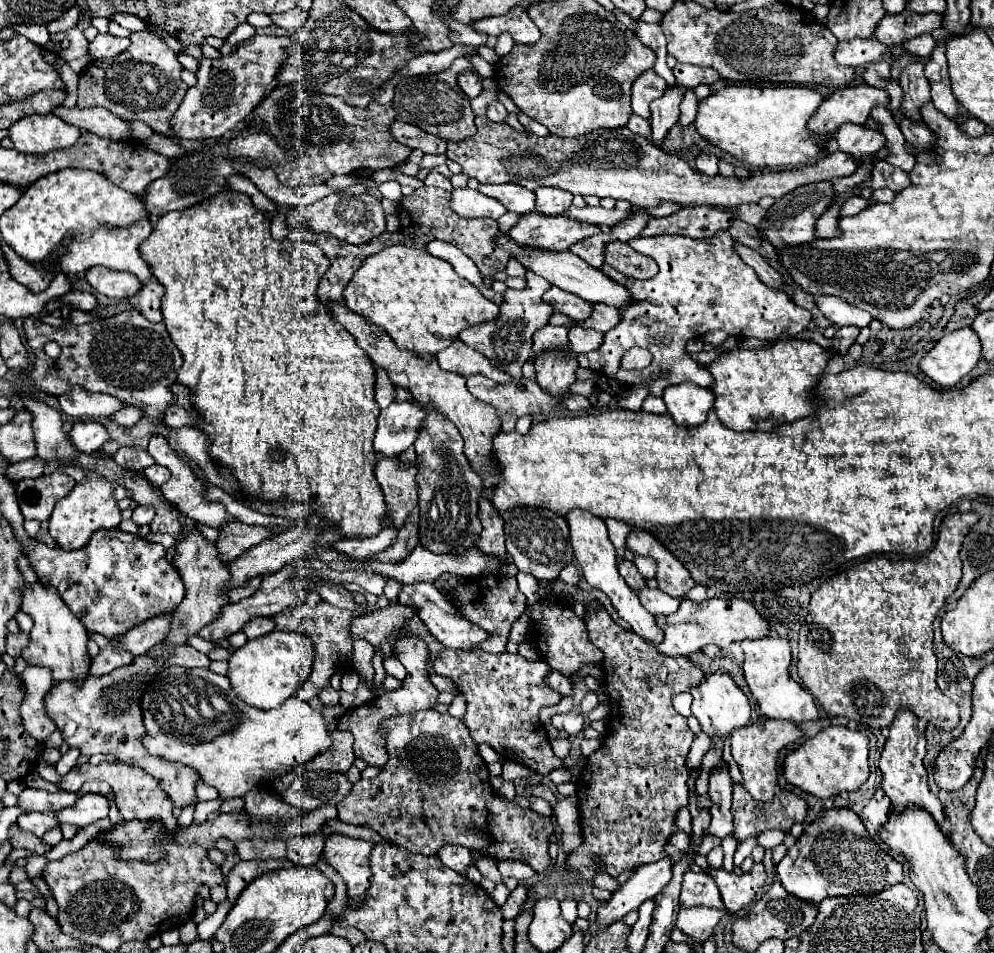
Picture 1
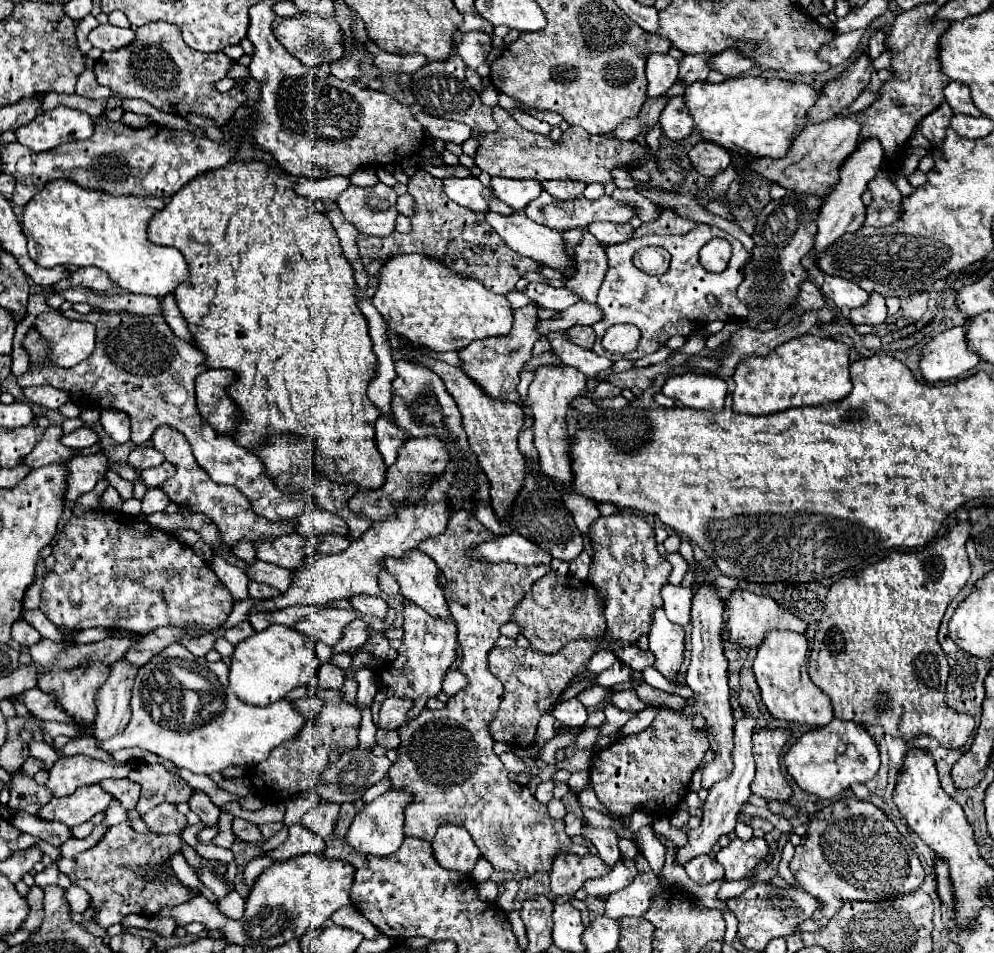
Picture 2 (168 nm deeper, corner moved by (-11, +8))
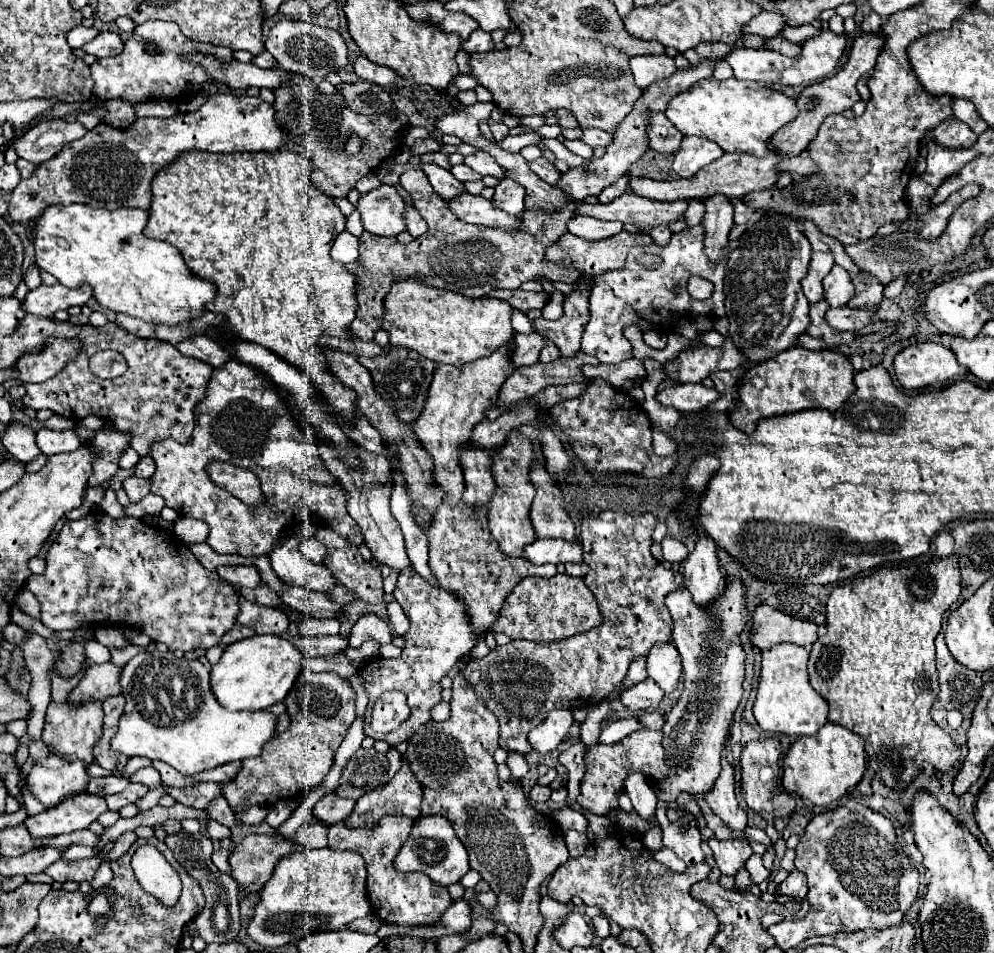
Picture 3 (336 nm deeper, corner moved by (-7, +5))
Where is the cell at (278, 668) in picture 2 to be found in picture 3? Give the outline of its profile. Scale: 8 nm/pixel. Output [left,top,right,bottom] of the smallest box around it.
[210,636,302,710]

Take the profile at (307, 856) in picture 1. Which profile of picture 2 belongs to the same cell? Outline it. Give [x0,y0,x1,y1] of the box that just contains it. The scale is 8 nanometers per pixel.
[302,803,340,839]

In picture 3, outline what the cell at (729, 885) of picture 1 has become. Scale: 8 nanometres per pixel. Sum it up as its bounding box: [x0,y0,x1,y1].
[708,836,754,876]

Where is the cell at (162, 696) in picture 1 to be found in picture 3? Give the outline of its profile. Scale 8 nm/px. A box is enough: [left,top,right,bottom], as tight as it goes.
[112,652,276,774]

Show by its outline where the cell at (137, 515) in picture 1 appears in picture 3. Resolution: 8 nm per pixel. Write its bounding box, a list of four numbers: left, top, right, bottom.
[124,494,164,518]

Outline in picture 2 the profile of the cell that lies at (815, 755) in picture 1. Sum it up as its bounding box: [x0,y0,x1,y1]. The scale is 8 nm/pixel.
[784,719,880,799]

